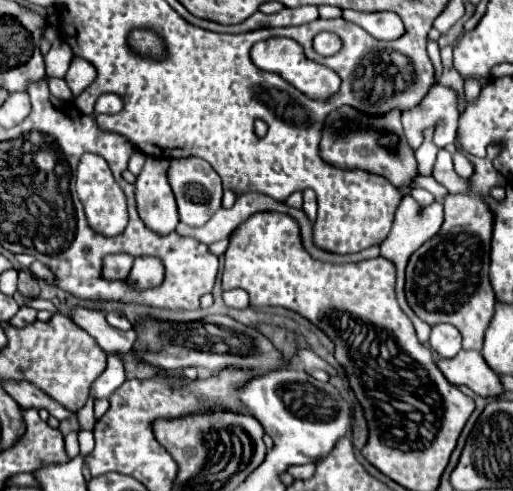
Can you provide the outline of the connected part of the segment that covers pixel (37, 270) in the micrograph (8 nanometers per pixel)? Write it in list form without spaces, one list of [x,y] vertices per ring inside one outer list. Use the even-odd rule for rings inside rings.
[[[33,262],[33,264],[29,266],[29,270],[31,270],[31,274],[33,274],[33,276],[37,276],[37,278],[43,278],[43,280],[47,280],[49,284],[53,284],[51,270],[49,270],[45,264],[41,264],[41,262]]]

